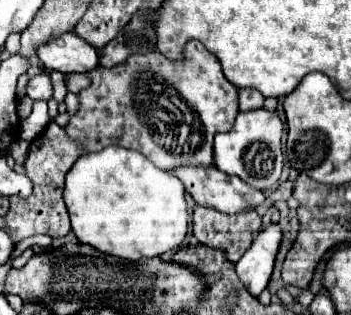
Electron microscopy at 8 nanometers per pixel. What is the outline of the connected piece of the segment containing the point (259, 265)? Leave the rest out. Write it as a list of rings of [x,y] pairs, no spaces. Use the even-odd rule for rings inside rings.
[[[274,223],[268,225],[264,231],[258,233],[250,249],[236,263],[236,275],[240,283],[248,287],[248,291],[254,297],[258,297],[268,287],[268,279],[272,275],[280,239],[282,239],[280,227]]]

